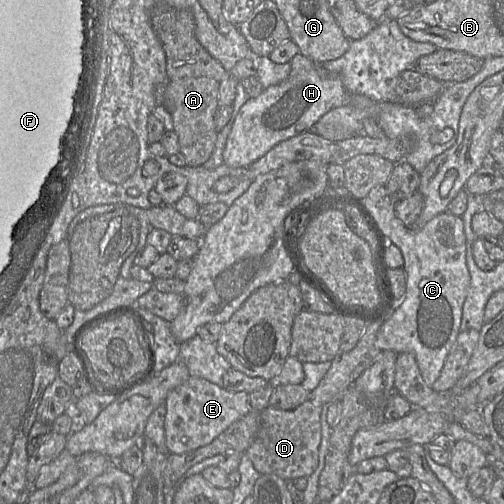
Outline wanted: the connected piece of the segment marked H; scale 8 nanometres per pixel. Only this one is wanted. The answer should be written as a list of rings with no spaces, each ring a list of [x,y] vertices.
[[[301,53],[296,54],[291,59],[290,64],[291,72],[285,81],[264,89],[259,96],[250,98],[240,108],[223,152],[223,162],[227,166],[232,168],[248,168],[248,166],[264,156],[279,142],[309,131],[328,111],[348,104],[350,93],[346,91],[342,80],[338,76],[324,74],[320,71],[321,66],[316,65]]]

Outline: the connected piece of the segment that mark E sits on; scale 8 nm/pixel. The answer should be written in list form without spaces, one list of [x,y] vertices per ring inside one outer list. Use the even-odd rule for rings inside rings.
[[[190,376],[165,399],[165,439],[168,454],[183,454],[211,443],[232,423],[251,411],[249,393],[230,392],[206,379]]]

